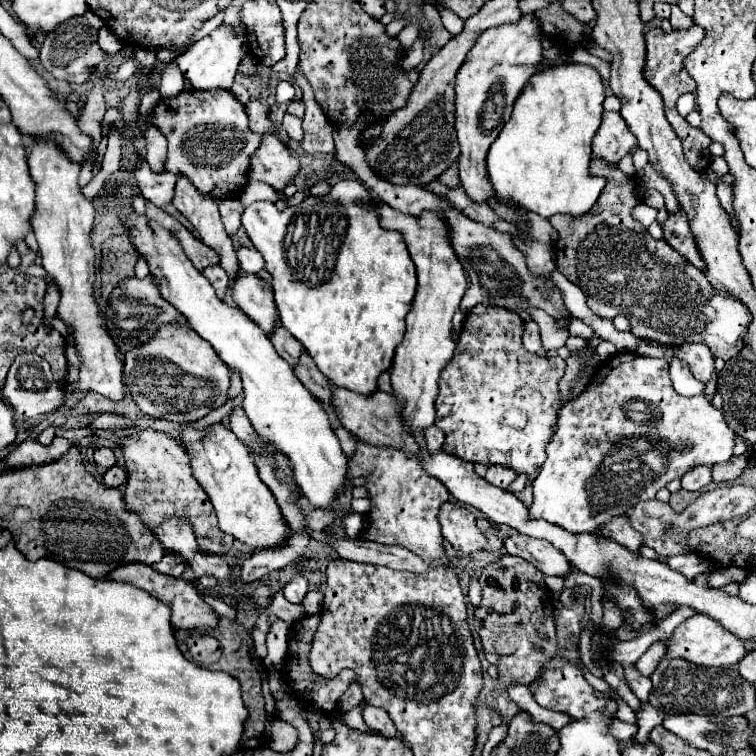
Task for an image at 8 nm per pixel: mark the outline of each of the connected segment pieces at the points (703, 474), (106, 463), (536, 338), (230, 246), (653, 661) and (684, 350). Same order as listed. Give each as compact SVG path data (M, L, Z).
M700 465L700 467L694 467L692 471L688 471L682 477L682 489L686 489L686 491L700 491L710 481L712 481L712 469L708 465Z
M100 447L100 449L94 451L94 461L96 461L100 467L104 467L104 469L110 469L112 465L118 463L114 451L112 451L112 449L106 449L106 447Z
M524 321L524 335L522 335L522 345L526 351L530 353L536 353L540 347L542 347L542 341L540 341L540 331L536 327L534 321Z
M178 177L178 183L176 183L176 193L174 193L174 207L194 225L194 229L198 231L200 235L200 241L204 245L208 245L210 249L214 249L220 257L220 267L228 273L230 277L230 283L234 283L234 279L238 277L238 259L236 259L236 251L234 251L234 243L230 239L230 235L224 231L222 227L222 221L220 221L220 213L218 213L218 199L212 199L212 197L202 197L196 187L190 183L188 177Z
M656 641L656 643L636 661L636 669L638 669L644 677L650 677L652 671L654 671L654 667L658 665L660 657L664 657L664 653L666 653L666 645L664 645L662 641Z
M682 343L680 347L674 349L674 355L678 359L684 359L690 365L690 371L696 379L700 379L702 383L708 383L708 379L714 371L712 353L708 347L702 347L698 343Z

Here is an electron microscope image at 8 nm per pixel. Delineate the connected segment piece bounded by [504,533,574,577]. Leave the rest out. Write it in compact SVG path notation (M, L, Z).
M516 533L516 535L510 535L506 539L504 547L510 555L518 555L518 557L526 559L528 563L532 563L544 575L568 577L572 573L574 565L566 559L566 555L562 551L558 551L548 541Z

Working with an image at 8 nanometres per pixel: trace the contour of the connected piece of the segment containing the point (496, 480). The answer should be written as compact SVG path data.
M494 465L494 467L488 467L484 479L488 483L492 483L494 487L500 487L500 489L508 489L508 485L516 479L516 473L514 471L504 471L504 467L500 465Z

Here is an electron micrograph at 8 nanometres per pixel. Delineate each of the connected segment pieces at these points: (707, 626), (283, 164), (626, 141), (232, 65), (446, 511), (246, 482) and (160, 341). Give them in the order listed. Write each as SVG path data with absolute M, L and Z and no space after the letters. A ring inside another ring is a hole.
M694 615L680 623L668 639L668 657L678 657L702 667L730 667L746 655L744 643L706 615Z
M264 135L258 151L252 157L250 179L264 181L274 187L274 191L282 191L300 171L300 161L290 155L286 145L274 137Z
M604 113L602 125L592 141L592 155L604 159L610 165L618 165L618 161L636 147L636 137L628 129L626 121L620 113Z
M218 27L214 29L208 37L204 37L202 41L196 41L184 55L176 57L170 63L163 63L158 58L156 59L156 69L162 71L167 66L173 64L182 69L184 77L190 81L190 85L194 89L218 89L224 87L228 89L234 83L234 75L238 71L238 65L242 61L242 57L248 53L248 41L244 37L234 35L228 27Z
M446 501L440 505L438 521L444 539L462 555L472 555L486 545L486 535L476 527L474 513L462 503Z
M222 423L210 425L206 429L192 429L186 425L182 437L192 461L194 477L212 501L220 529L252 551L282 547L290 535L290 527L282 519L272 491L260 481L256 465L244 443Z
M156 325L150 339L124 355L124 383L136 405L150 417L192 423L226 403L230 369L218 359L208 341L188 325Z

